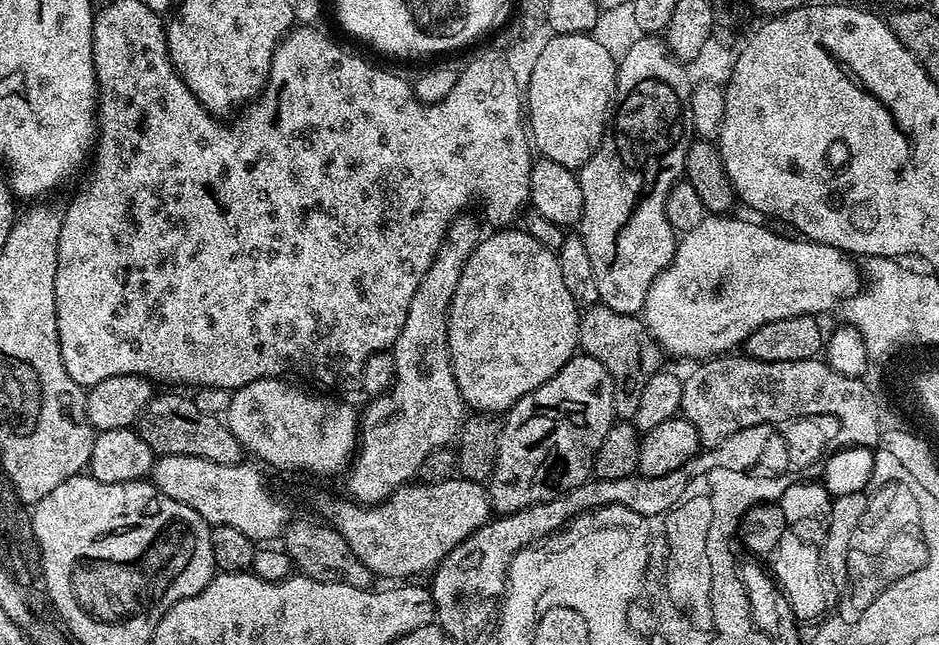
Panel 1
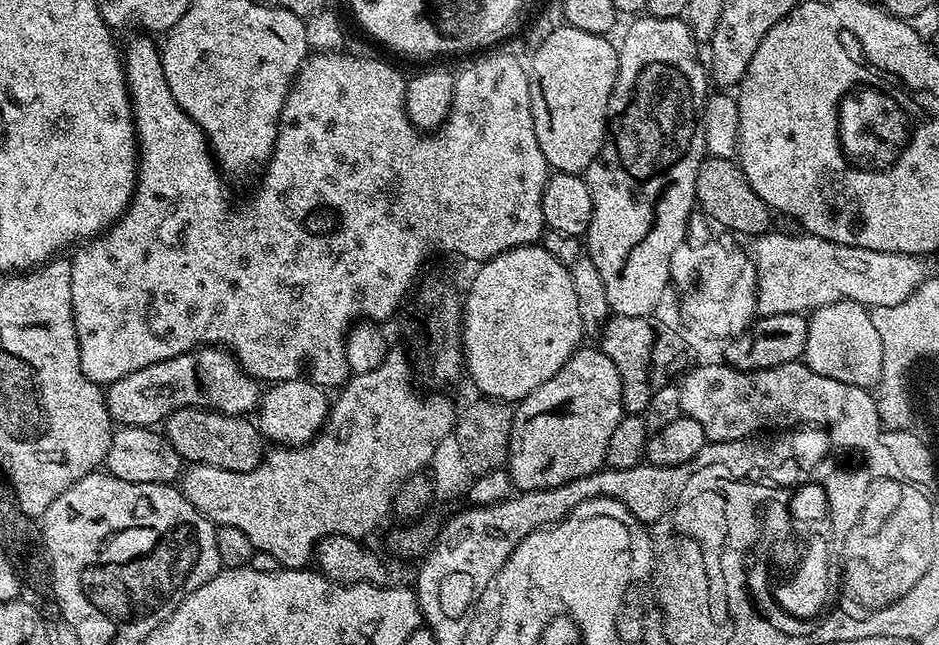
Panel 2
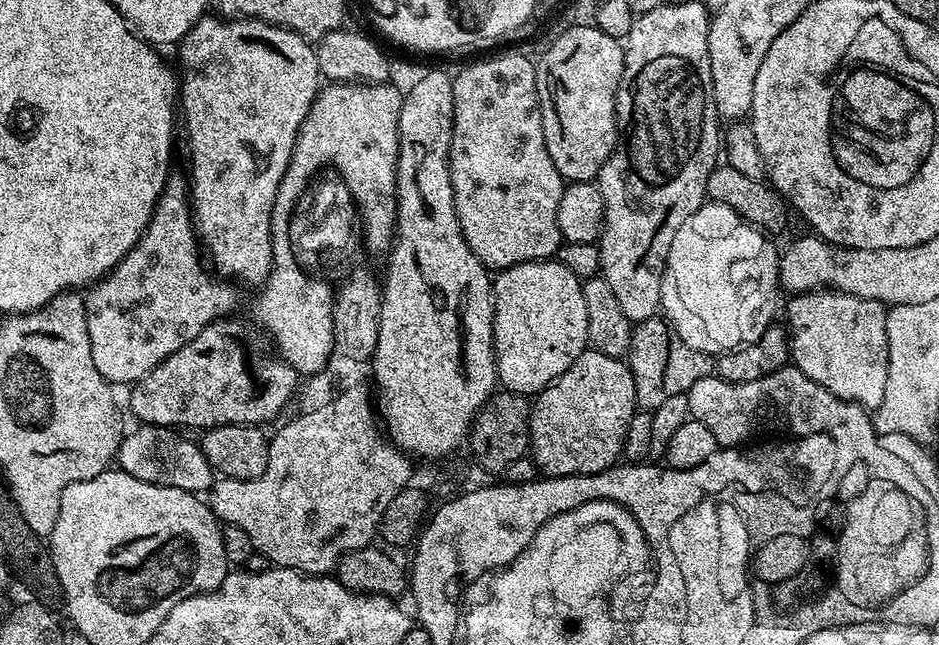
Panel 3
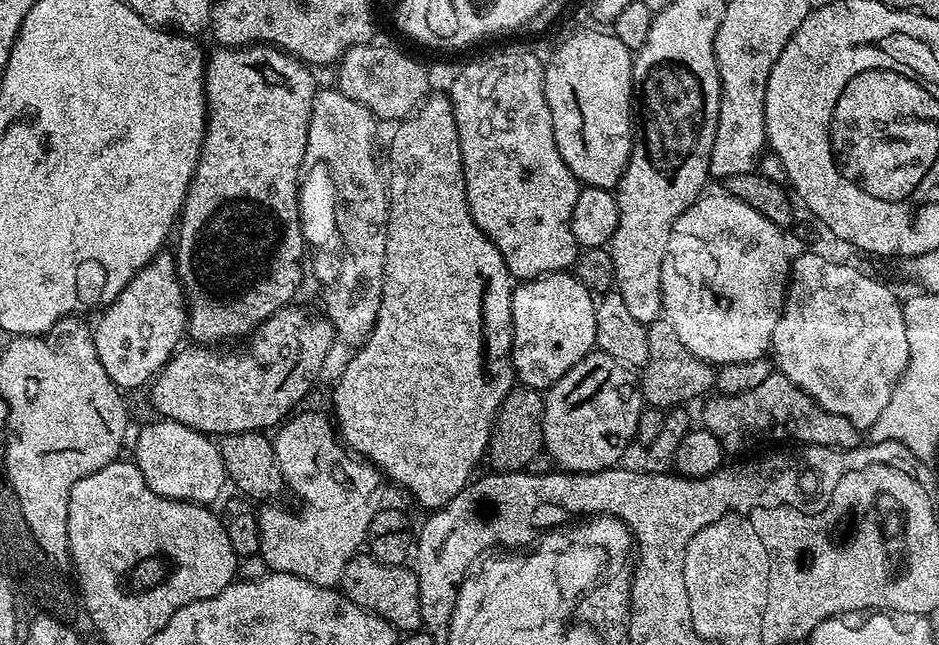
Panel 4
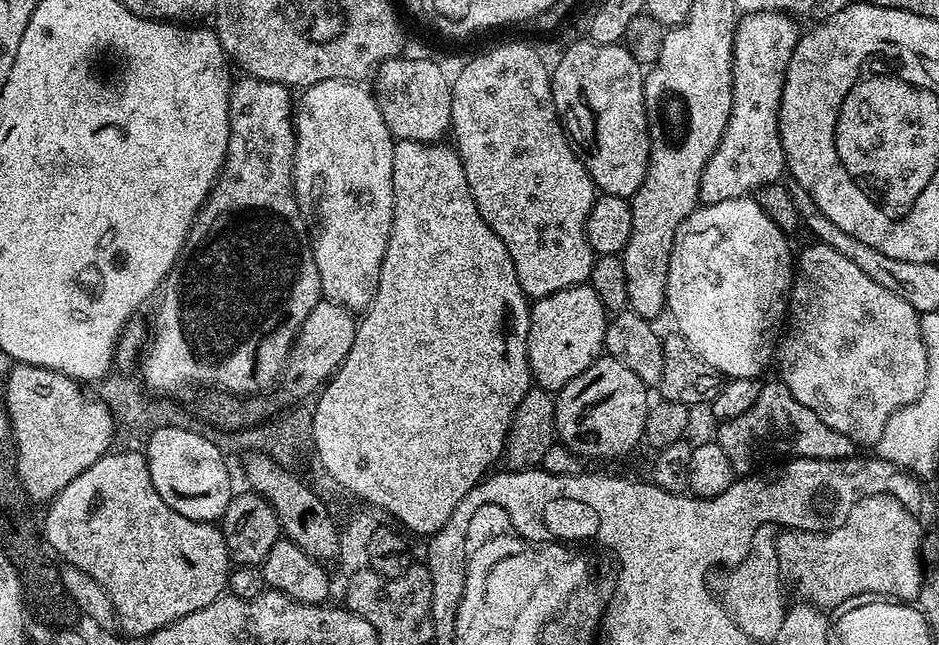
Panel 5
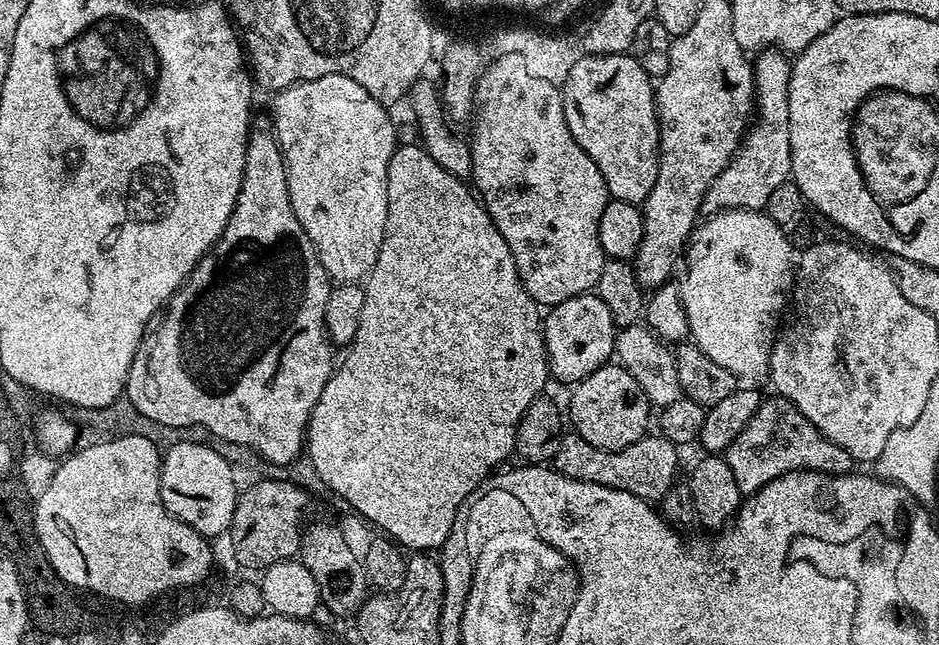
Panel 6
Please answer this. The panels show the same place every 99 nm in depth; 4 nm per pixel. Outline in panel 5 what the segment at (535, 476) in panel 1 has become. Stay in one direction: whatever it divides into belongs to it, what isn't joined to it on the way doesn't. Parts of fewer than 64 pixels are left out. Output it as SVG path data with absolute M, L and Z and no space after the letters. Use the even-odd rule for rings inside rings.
M611 358L595 360L586 370L582 370L582 374L578 374L578 378L566 382L566 386L555 397L556 435L559 443L577 456L589 456L592 460L612 460L615 456L626 455L636 443L644 440L644 423L650 407L648 392L649 385L643 384L638 374L634 374L634 370L622 362Z

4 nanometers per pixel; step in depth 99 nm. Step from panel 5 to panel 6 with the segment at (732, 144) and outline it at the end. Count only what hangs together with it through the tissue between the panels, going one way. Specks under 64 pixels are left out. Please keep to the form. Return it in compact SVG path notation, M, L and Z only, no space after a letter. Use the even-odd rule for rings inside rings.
M765 48L754 56L752 77L756 83L754 123L745 131L740 149L730 163L714 178L700 207L705 217L736 208L767 209L770 194L789 183L792 175L790 154L790 74L793 61L785 53Z

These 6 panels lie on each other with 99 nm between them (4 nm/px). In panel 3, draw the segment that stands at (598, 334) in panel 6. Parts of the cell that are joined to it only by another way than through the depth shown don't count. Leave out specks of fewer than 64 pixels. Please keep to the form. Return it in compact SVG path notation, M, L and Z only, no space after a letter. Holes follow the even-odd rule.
M559 259L531 260L530 262L522 262L518 266L499 269L495 273L492 282L492 297L494 298L494 306L496 307L494 310L494 330L492 331L494 350L496 351L496 374L499 383L507 391L519 392L527 398L533 394L539 394L547 384L554 383L563 372L570 370L570 366L574 366L576 359L589 347L588 327L586 326L586 298L584 297L583 283L580 277L570 274L570 270L566 270L566 266L562 266Z

